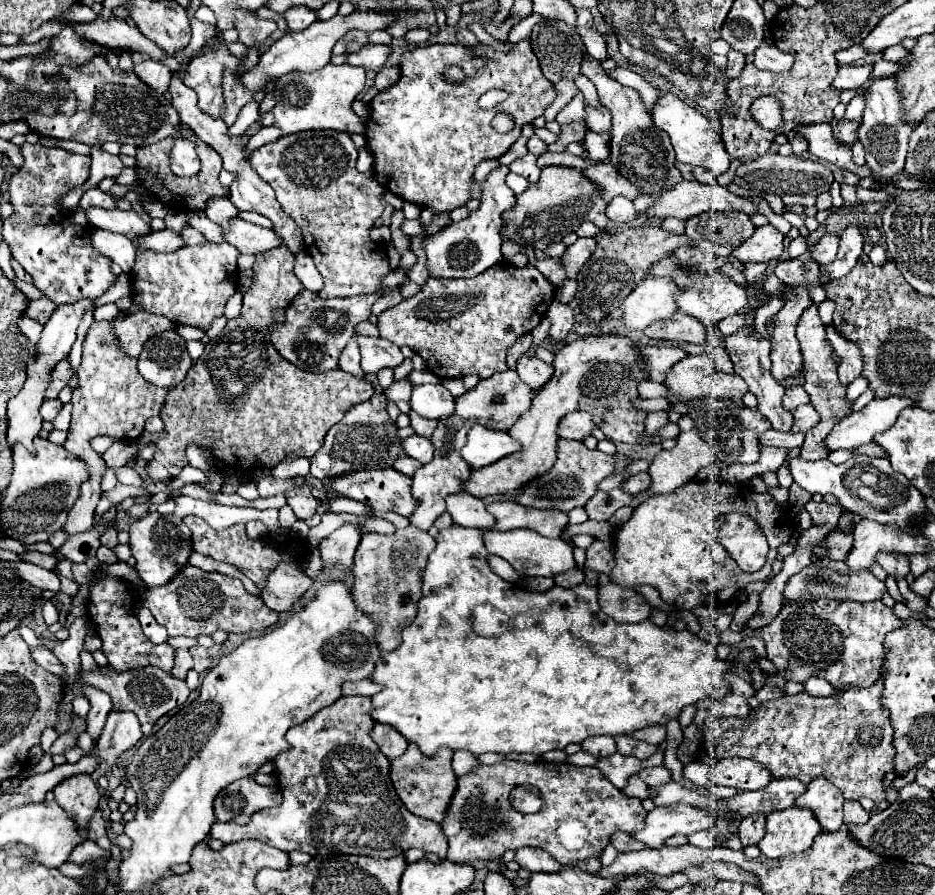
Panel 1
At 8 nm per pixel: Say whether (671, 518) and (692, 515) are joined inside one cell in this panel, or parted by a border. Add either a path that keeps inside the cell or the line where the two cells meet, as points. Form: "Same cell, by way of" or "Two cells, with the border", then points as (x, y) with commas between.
Same cell, by way of (681, 518)

